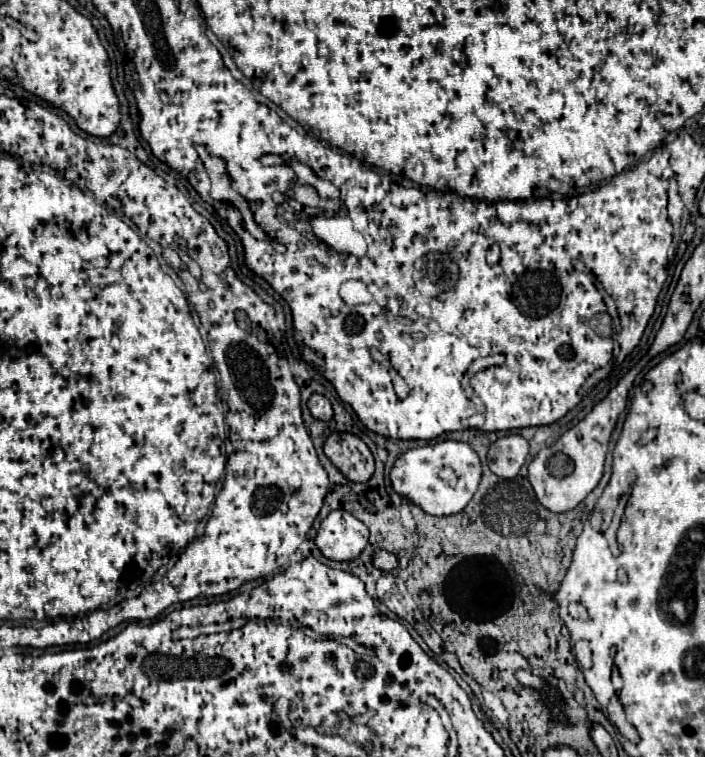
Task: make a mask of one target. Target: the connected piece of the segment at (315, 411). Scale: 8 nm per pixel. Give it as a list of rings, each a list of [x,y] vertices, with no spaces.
[[[312,395],[308,399],[308,409],[312,413],[312,417],[328,423],[332,419],[332,405],[324,395]]]

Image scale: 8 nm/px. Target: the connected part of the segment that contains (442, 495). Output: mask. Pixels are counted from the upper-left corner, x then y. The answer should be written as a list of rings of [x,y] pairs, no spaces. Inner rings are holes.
[[[442,441],[442,443],[430,443],[424,447],[414,447],[402,453],[392,471],[390,471],[390,481],[392,489],[420,507],[424,513],[434,515],[434,517],[448,517],[460,513],[474,497],[478,483],[482,477],[482,467],[478,455],[470,449],[470,445],[460,443],[460,441]],[[442,467],[452,467],[456,473],[456,485],[448,485],[438,477],[438,471]]]

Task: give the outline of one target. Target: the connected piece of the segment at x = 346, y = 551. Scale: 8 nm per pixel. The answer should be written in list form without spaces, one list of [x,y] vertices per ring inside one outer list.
[[[332,511],[322,521],[314,541],[326,559],[350,561],[368,545],[368,527],[348,511]]]

